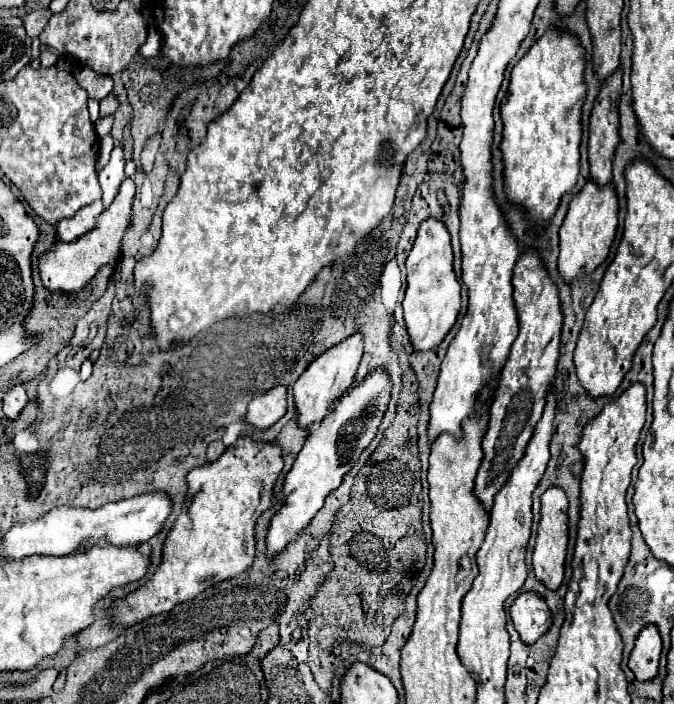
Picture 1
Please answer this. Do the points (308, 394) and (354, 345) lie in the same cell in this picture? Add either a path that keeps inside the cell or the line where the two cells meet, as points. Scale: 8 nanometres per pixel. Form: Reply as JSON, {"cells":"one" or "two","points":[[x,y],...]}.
{"cells":"one","points":[[330,369]]}

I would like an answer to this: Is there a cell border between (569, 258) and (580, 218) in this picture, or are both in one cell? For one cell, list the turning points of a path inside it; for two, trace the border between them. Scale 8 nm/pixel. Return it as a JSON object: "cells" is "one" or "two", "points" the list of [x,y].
{"cells":"one","points":[[573,258],[576,225]]}

